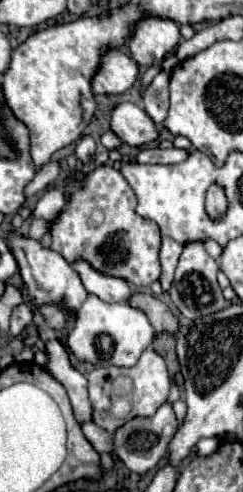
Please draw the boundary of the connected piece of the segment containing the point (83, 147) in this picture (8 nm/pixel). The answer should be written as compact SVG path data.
M83 137L79 143L77 143L77 149L75 149L75 155L81 159L81 161L89 161L93 155L95 155L95 149L97 149L97 143L93 137Z

